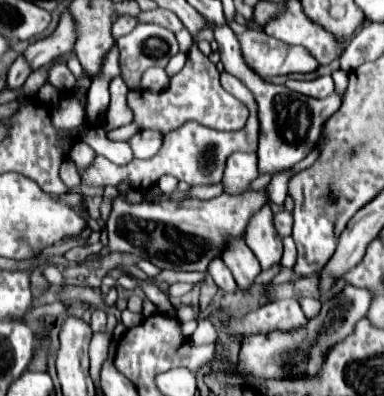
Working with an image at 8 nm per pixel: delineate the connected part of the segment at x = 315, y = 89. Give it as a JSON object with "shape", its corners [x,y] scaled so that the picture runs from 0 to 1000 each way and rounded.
{"shape":[[[859,189],[828,194],[818,205],[760,205],[760,199],[750,199],[740,215],[760,230],[776,230],[781,240],[807,240],[818,250],[844,250],[849,240],[870,235],[870,210],[865,210]]]}

